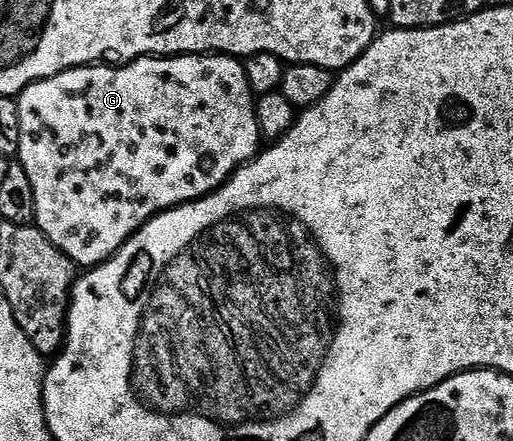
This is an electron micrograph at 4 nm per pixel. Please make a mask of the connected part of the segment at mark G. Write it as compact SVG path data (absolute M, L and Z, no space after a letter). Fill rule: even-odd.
M178 55L176 57L139 57L135 61L118 64L118 69L108 69L108 64L94 63L92 65L82 65L79 69L68 69L54 77L48 77L42 81L35 81L26 87L16 98L19 107L19 151L17 157L19 163L23 167L23 171L27 171L27 176L31 178L31 188L35 190L35 211L37 212L37 220L35 222L37 228L43 231L43 235L47 235L47 239L51 239L51 243L55 243L55 247L59 247L59 251L63 251L73 264L78 267L92 267L94 265L102 265L108 257L114 257L123 247L123 243L127 243L127 239L133 236L142 225L147 224L152 217L159 213L164 213L166 209L174 209L177 205L185 205L189 201L198 201L201 197L206 197L209 193L213 193L219 186L225 184L241 166L253 160L257 156L263 145L263 138L259 131L259 123L257 122L257 103L253 88L247 83L247 75L245 74L245 66L236 57L226 57L224 55Z

